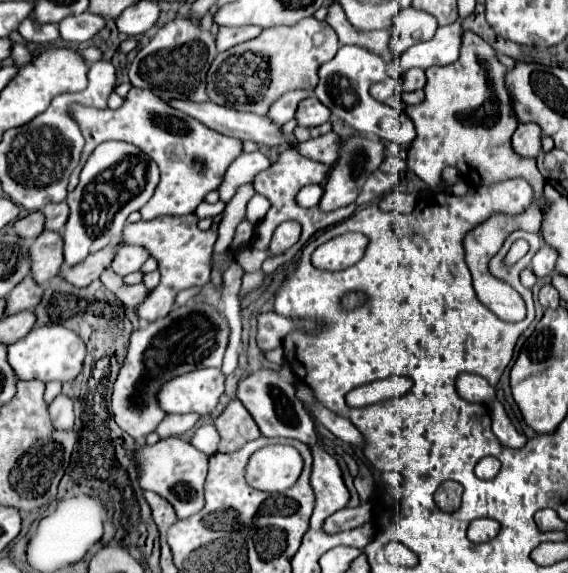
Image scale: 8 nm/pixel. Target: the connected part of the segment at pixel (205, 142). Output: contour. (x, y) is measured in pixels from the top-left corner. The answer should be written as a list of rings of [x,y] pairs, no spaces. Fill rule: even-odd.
[[[131,88],[129,94],[125,96],[121,108],[117,108],[117,110],[109,110],[109,108],[73,110],[73,116],[77,118],[87,142],[81,152],[79,166],[69,176],[69,190],[75,190],[81,166],[87,162],[89,154],[101,142],[107,142],[107,140],[129,142],[129,144],[137,146],[139,150],[143,150],[147,156],[151,156],[153,162],[161,170],[161,180],[157,184],[155,194],[141,208],[143,220],[153,220],[159,216],[193,214],[195,208],[203,202],[205,194],[209,194],[211,190],[217,190],[221,186],[229,164],[243,152],[241,140],[223,136],[223,134],[203,126],[195,118],[189,118],[187,114],[173,110],[161,98],[157,98],[149,90],[141,90],[141,88]]]

